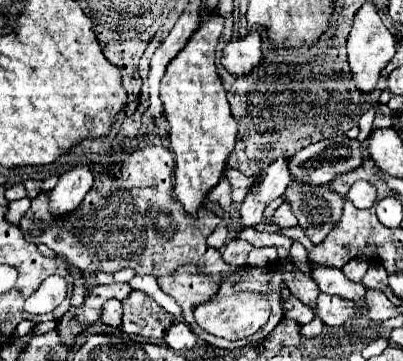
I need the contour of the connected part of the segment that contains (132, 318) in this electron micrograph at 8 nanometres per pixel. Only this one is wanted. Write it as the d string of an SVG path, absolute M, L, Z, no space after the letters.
M131 290L123 300L121 330L127 334L141 334L143 338L161 340L175 316L167 314L153 298L139 290Z

